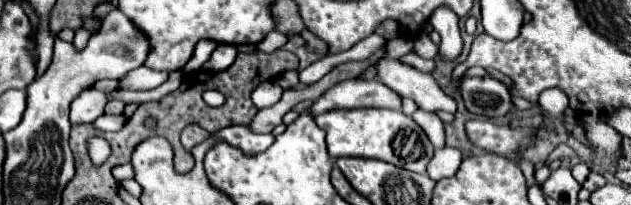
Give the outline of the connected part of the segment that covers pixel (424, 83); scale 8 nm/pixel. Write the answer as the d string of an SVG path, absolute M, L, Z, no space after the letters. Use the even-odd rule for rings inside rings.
M396 58L378 60L376 78L400 96L410 96L426 112L456 112L454 98L446 96L430 74L424 74Z

